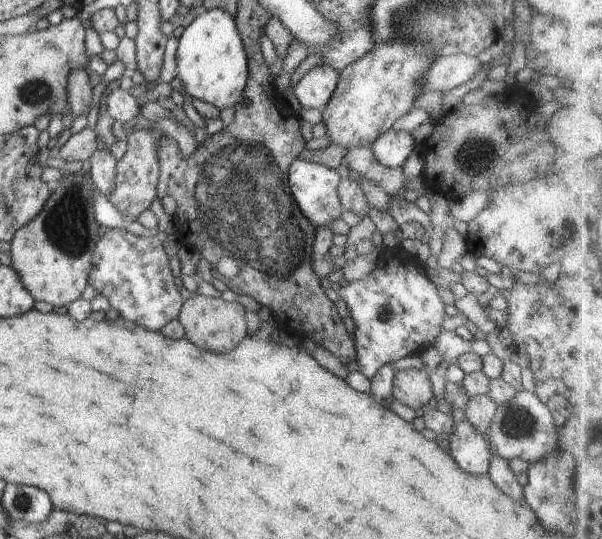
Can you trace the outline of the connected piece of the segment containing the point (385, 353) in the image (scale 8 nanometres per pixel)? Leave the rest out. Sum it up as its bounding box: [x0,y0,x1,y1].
[337,258,446,380]

